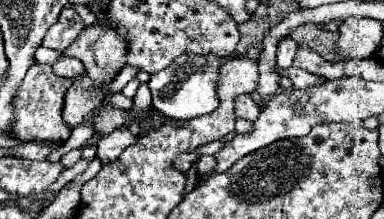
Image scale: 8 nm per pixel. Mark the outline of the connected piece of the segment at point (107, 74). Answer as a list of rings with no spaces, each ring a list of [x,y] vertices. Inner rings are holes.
[[[98,16],[98,22],[94,26],[86,26],[80,32],[78,40],[72,46],[68,46],[64,54],[80,58],[86,70],[84,78],[74,78],[72,90],[66,92],[66,102],[62,112],[62,116],[66,118],[66,124],[70,128],[76,128],[90,120],[96,136],[108,136],[118,128],[128,128],[130,122],[136,118],[136,114],[132,114],[130,110],[122,110],[106,104],[106,98],[108,98],[106,84],[110,84],[118,76],[118,72],[126,66],[126,42],[118,38],[116,30],[110,26],[110,20],[106,16]]]

